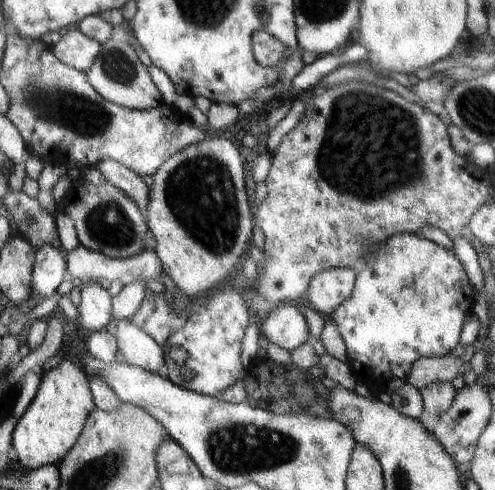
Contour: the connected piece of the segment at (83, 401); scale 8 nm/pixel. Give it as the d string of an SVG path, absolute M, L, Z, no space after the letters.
M64 360L56 368L45 372L36 398L19 419L12 434L11 444L18 453L16 467L32 471L45 465L59 465L78 441L88 414L95 409L88 377L82 366L72 360Z

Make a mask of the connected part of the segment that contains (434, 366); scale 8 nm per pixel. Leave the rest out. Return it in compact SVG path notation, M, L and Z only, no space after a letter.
M452 355L444 357L423 357L412 364L406 383L414 386L418 391L427 388L428 384L436 382L452 383L455 376L465 374L471 370L471 364L464 362L461 357Z

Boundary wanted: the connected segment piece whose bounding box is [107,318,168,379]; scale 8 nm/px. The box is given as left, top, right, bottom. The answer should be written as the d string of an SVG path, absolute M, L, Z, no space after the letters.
M126 318L113 319L107 330L117 339L119 350L124 354L128 365L167 379L168 370L163 352L150 334L146 334Z

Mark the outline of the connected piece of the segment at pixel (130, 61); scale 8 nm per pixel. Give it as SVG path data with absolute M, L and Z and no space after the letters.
M108 38L101 45L94 64L86 70L84 76L98 96L102 96L104 100L117 106L133 110L148 110L148 108L156 108L164 103L147 67L142 64L140 58L136 56L134 48L127 42Z

